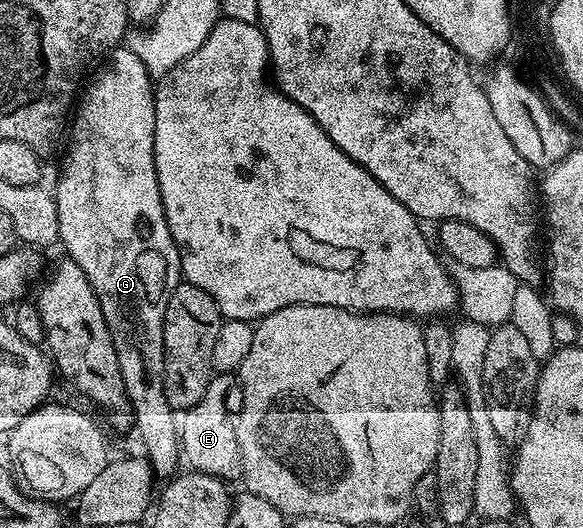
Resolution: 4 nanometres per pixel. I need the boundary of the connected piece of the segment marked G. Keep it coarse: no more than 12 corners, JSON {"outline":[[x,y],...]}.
{"outline":[[131,47],[83,86],[59,244],[118,351],[157,478],[181,468],[164,316],[180,249]]}

